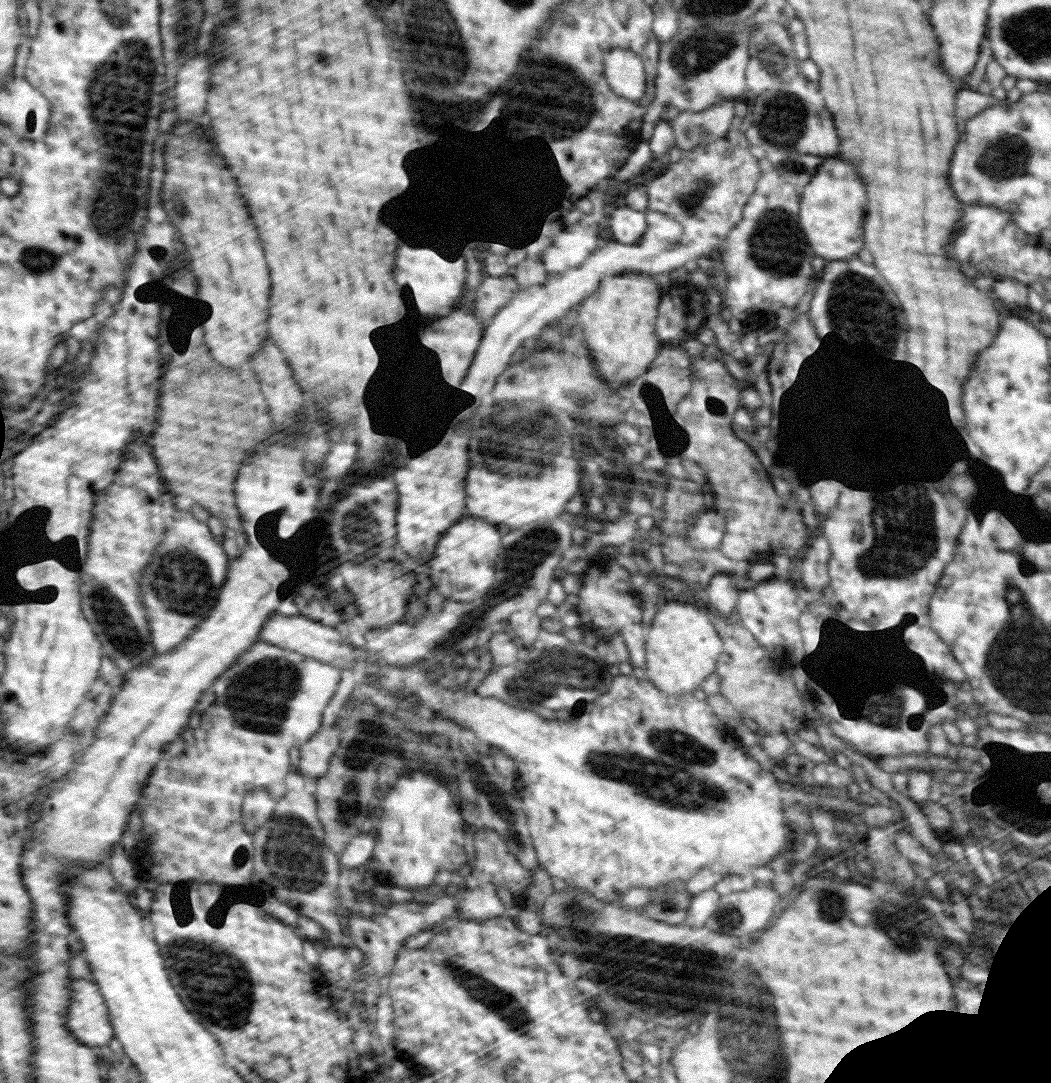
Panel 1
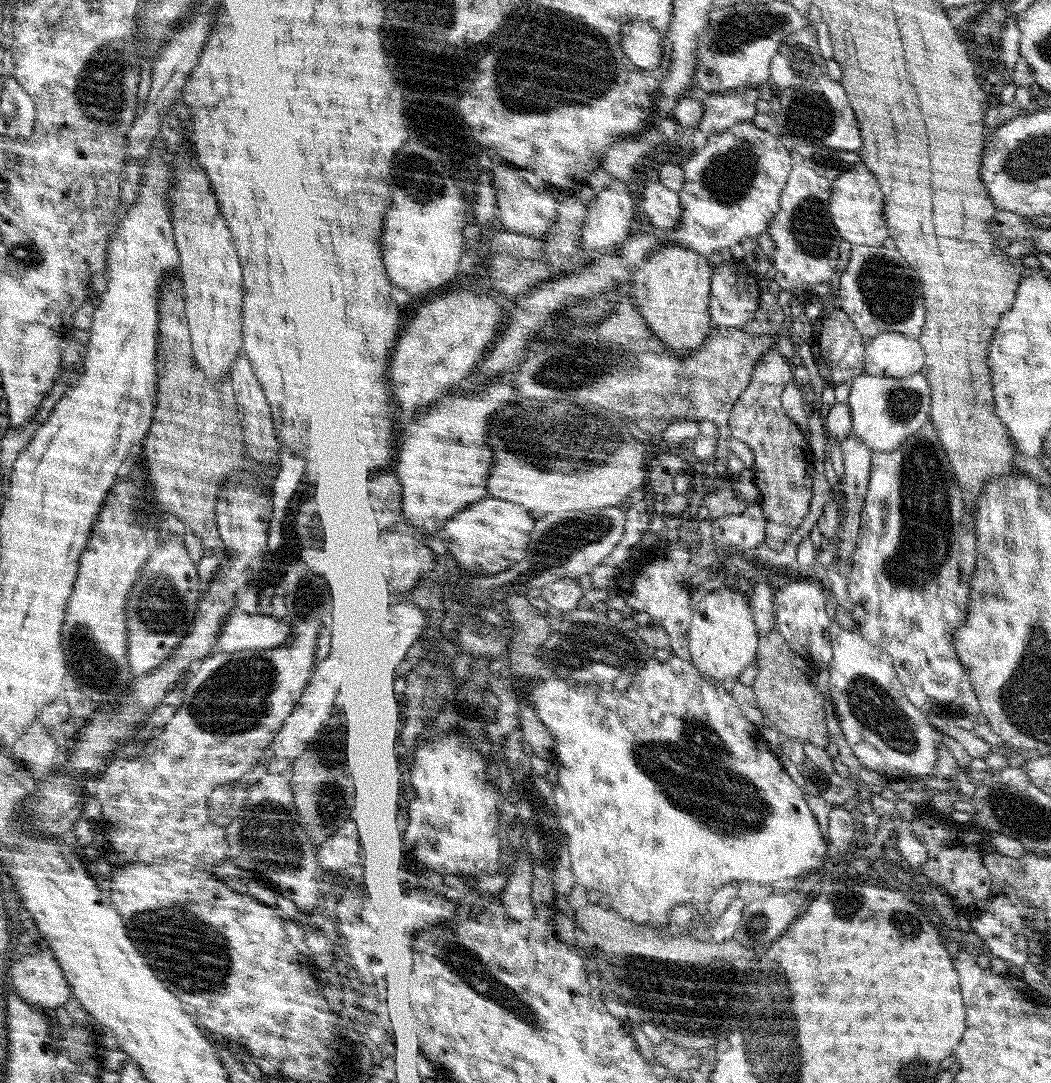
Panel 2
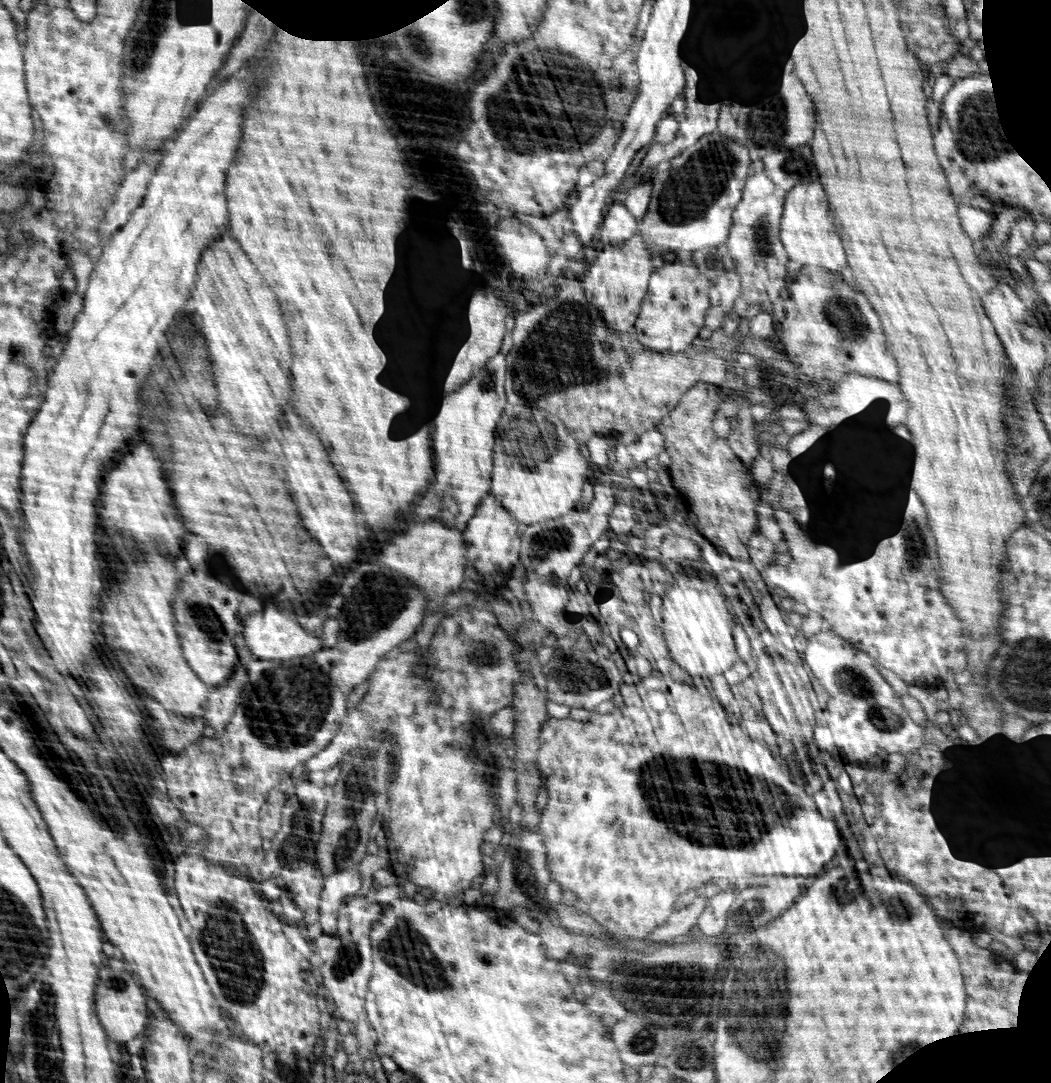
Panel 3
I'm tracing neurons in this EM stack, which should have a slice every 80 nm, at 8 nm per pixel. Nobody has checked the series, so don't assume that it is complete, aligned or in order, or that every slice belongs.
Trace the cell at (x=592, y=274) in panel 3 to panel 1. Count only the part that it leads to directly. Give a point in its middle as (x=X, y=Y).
(x=618, y=322)

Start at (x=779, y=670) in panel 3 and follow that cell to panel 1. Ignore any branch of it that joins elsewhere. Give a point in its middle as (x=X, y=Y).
(x=746, y=681)

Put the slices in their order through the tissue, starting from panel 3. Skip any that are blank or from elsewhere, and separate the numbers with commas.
3, 2, 1

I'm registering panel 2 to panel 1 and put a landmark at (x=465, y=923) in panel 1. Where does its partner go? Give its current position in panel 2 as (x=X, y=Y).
(x=492, y=928)

